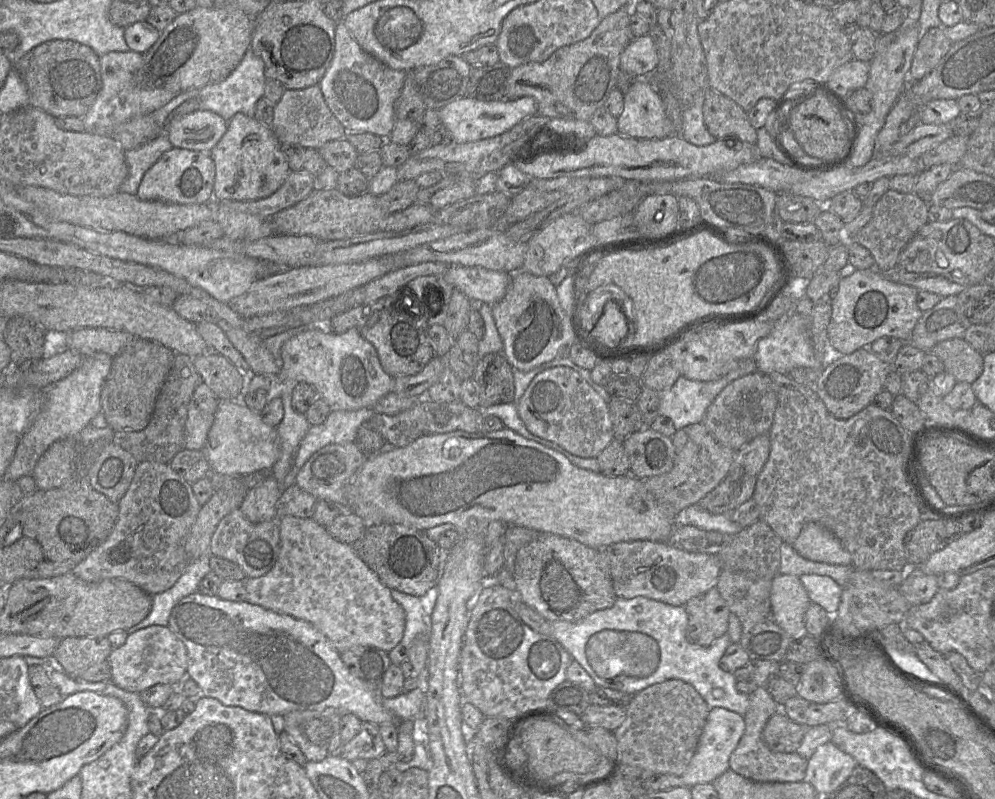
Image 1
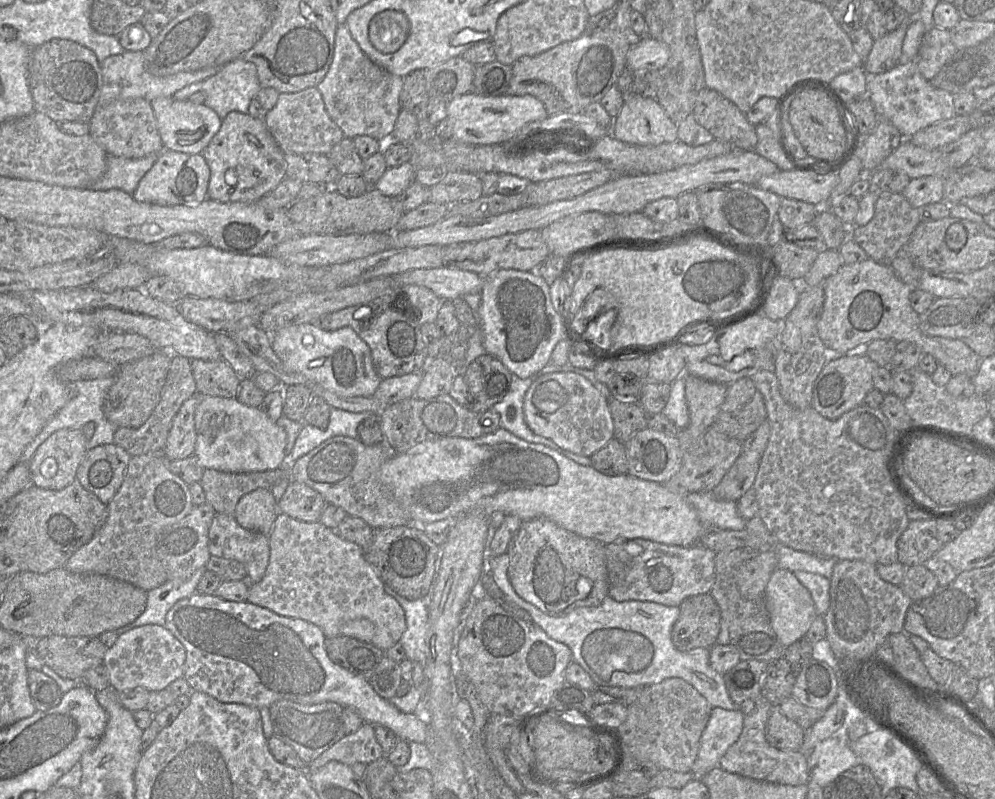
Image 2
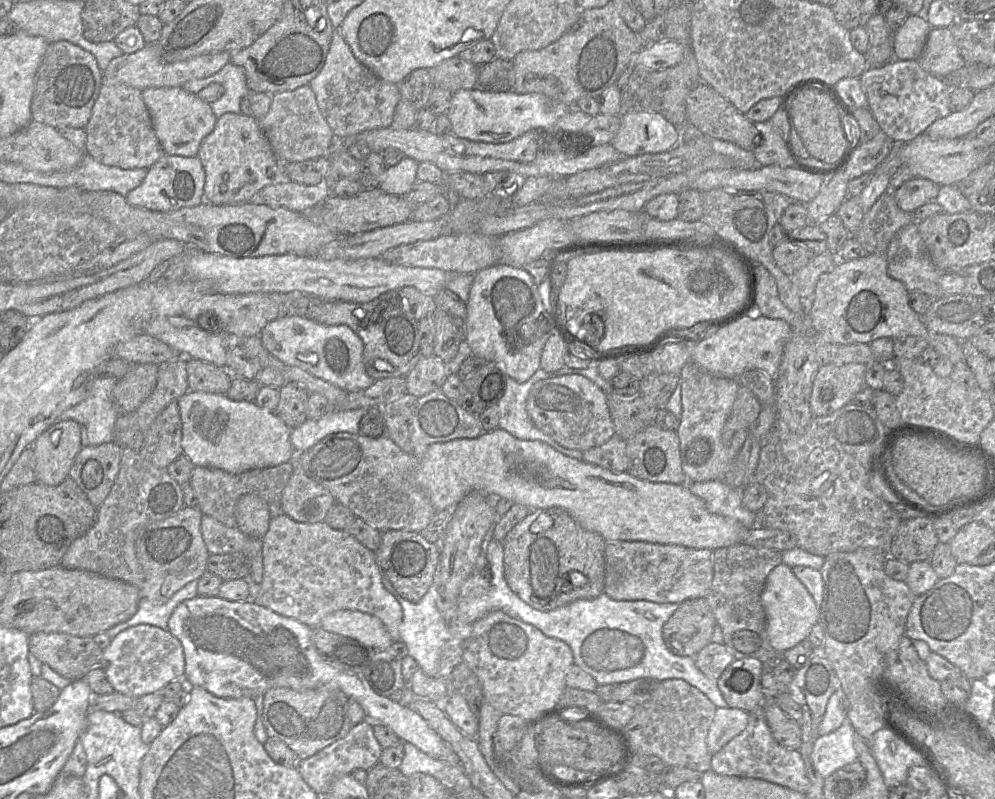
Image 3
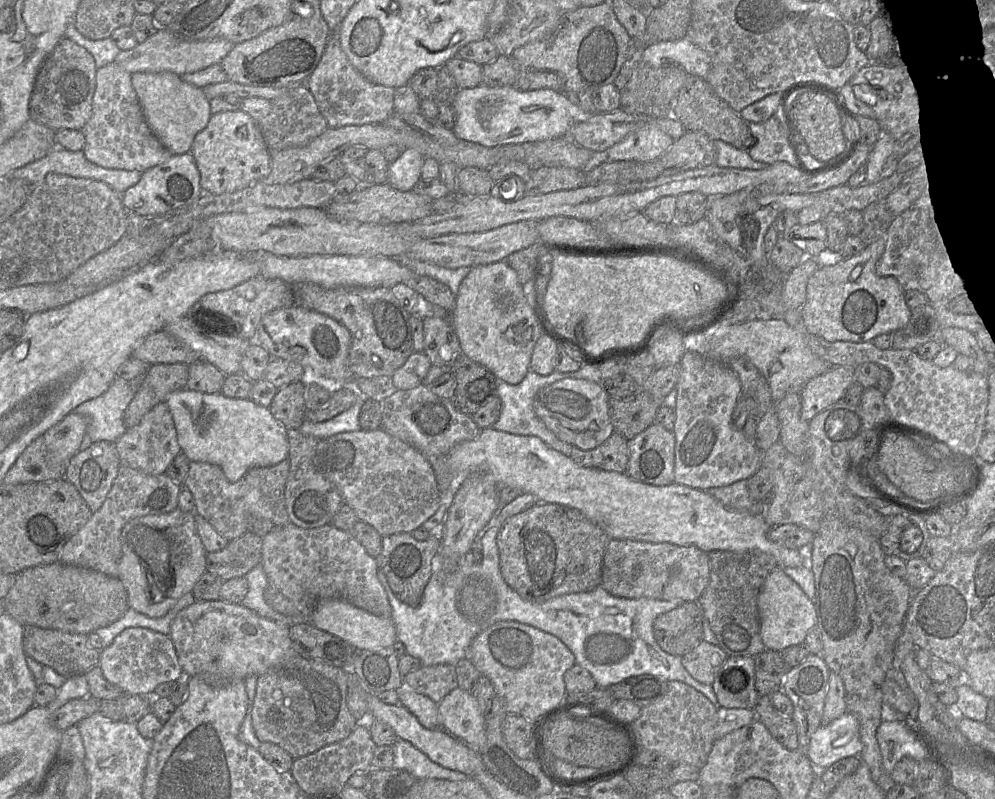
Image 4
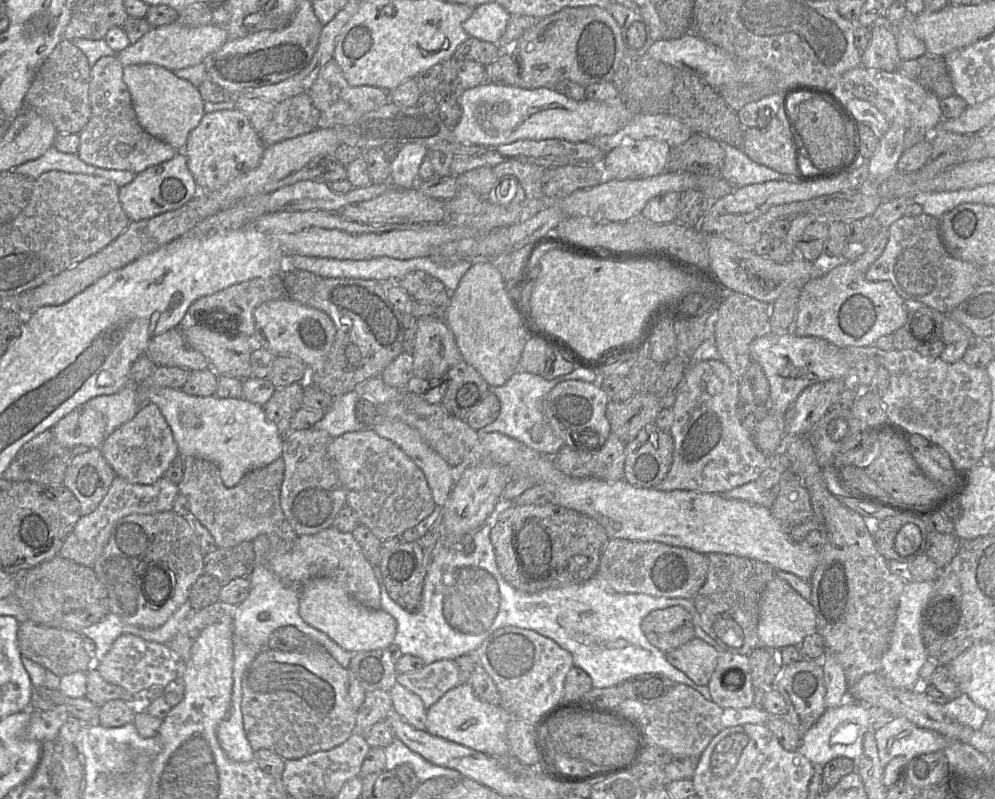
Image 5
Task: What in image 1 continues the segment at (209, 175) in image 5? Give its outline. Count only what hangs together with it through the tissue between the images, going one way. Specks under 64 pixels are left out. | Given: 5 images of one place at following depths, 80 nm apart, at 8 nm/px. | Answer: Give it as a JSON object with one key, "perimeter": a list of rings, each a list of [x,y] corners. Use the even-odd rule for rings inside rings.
{"perimeter":[[[235,114],[225,134],[209,152],[215,165],[213,199],[215,201],[251,201],[266,198],[277,191],[290,173],[283,146],[272,130],[253,117]]]}

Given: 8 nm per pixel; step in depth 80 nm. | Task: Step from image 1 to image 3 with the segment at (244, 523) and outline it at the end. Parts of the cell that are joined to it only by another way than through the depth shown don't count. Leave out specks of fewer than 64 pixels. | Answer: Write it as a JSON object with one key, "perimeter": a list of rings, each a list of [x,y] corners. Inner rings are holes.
{"perimeter":[[[203,515],[200,525],[209,554],[241,553],[250,561],[250,575],[260,584],[263,578],[262,540],[244,534],[238,527],[227,527]]]}

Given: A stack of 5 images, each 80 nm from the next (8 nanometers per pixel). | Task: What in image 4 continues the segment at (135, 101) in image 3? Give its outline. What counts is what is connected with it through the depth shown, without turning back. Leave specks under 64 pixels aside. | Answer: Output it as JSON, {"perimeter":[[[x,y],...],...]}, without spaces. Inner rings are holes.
{"perimeter":[[[115,63],[97,69],[91,117],[81,131],[85,137],[84,156],[104,168],[143,172],[172,156],[148,126],[131,83],[131,74]]]}

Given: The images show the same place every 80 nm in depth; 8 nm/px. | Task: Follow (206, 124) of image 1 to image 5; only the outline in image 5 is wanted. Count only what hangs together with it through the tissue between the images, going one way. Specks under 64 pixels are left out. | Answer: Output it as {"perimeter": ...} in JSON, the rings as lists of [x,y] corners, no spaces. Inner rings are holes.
{"perimeter":[[[156,64],[124,67],[123,81],[130,92],[137,121],[144,131],[183,152],[190,131],[205,114],[198,89],[187,80],[178,78],[173,71]]]}

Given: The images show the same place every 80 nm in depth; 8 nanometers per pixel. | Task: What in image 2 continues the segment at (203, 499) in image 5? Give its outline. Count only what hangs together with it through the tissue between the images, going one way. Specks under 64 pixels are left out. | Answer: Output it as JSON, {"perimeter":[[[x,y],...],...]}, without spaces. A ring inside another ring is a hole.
{"perimeter":[[[280,468],[250,473],[228,473],[214,469],[204,469],[199,482],[205,493],[205,502],[214,508],[216,514],[234,515],[236,504],[243,495],[259,488],[271,490],[287,475],[289,473],[285,473]]]}

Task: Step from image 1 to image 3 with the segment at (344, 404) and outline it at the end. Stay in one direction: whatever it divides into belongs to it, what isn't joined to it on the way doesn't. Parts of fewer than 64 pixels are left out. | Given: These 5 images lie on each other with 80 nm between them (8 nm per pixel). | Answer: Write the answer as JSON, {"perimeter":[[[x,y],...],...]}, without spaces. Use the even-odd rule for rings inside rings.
{"perimeter":[[[292,315],[269,322],[259,333],[262,345],[286,365],[298,367],[346,392],[364,390],[374,383],[363,363],[363,342],[346,325],[327,326]]]}

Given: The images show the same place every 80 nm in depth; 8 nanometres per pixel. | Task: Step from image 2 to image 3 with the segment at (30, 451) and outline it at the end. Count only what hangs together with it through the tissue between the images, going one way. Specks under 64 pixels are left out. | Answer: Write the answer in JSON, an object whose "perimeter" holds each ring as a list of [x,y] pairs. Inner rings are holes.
{"perimeter":[[[96,377],[87,397],[62,412],[57,421],[74,420],[85,426],[88,446],[114,442],[114,426],[120,415],[112,400],[112,391],[117,382],[115,377]]]}

